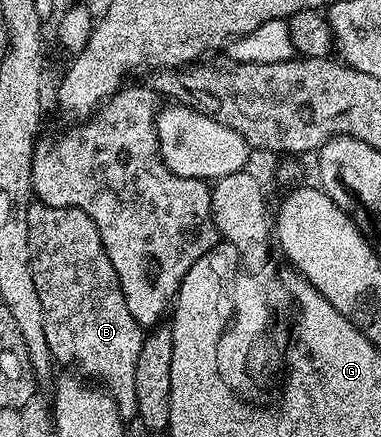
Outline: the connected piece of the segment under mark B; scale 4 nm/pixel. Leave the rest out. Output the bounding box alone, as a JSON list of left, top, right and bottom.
[26,202,144,421]

